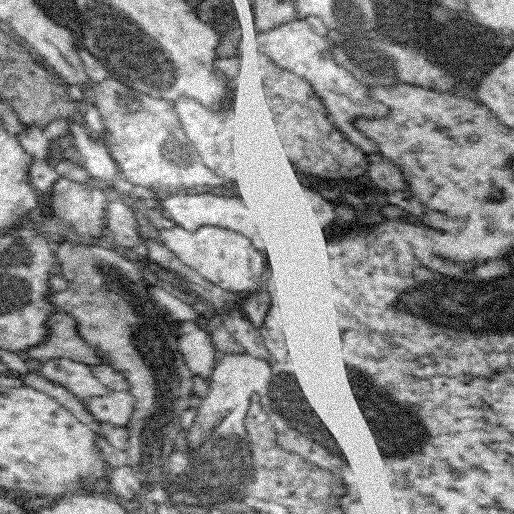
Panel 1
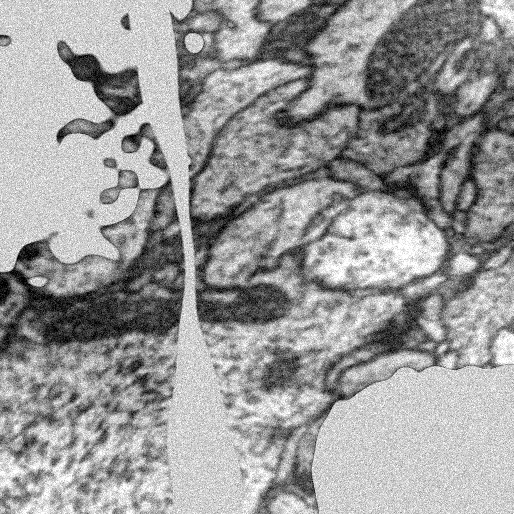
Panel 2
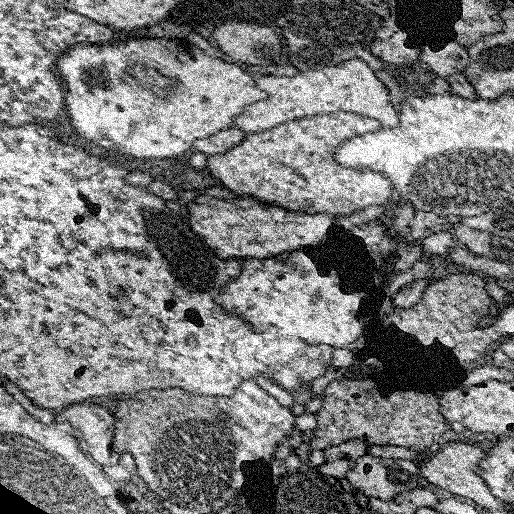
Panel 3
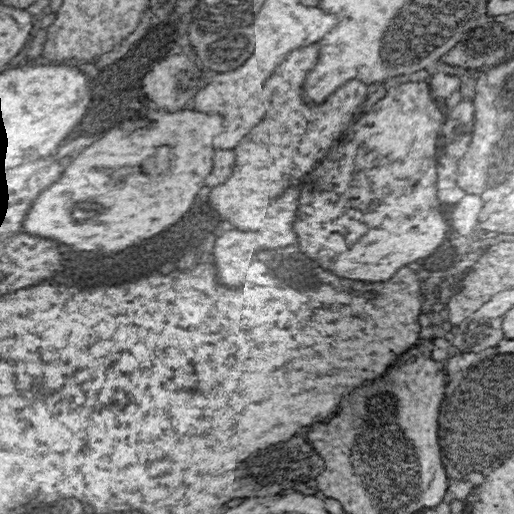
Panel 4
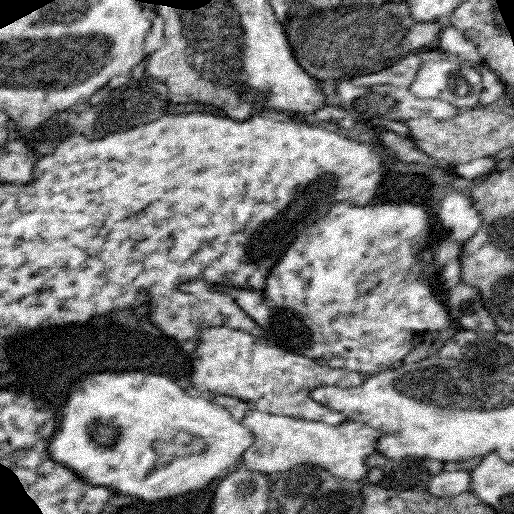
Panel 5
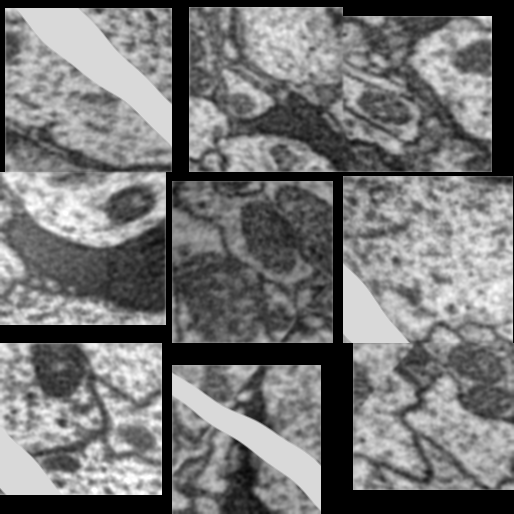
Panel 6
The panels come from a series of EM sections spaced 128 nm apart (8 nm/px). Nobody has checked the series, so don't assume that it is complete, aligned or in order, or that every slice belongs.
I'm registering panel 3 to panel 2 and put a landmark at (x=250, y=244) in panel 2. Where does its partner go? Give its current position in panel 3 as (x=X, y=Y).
(x=249, y=225)

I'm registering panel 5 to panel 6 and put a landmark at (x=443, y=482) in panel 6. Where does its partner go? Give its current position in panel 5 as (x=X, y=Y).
(x=288, y=394)

